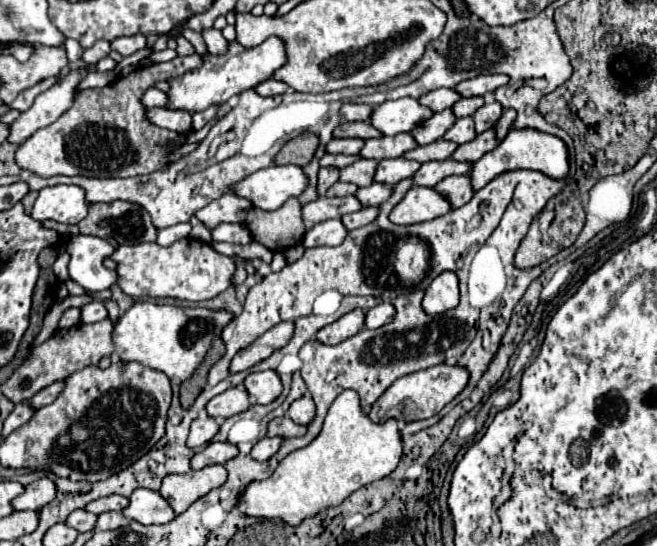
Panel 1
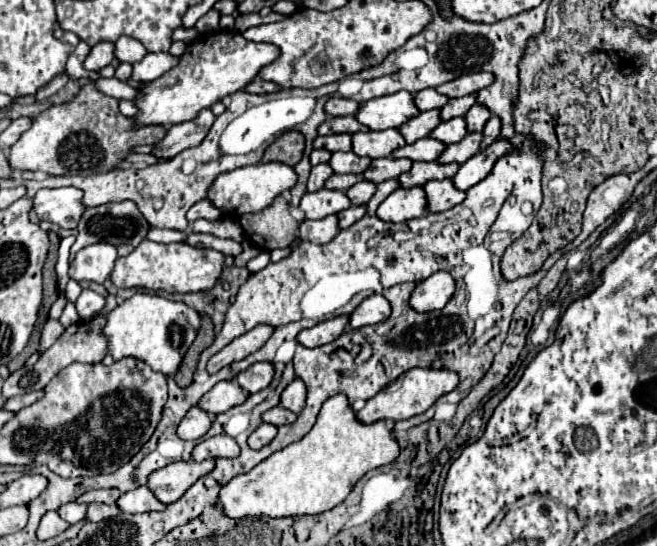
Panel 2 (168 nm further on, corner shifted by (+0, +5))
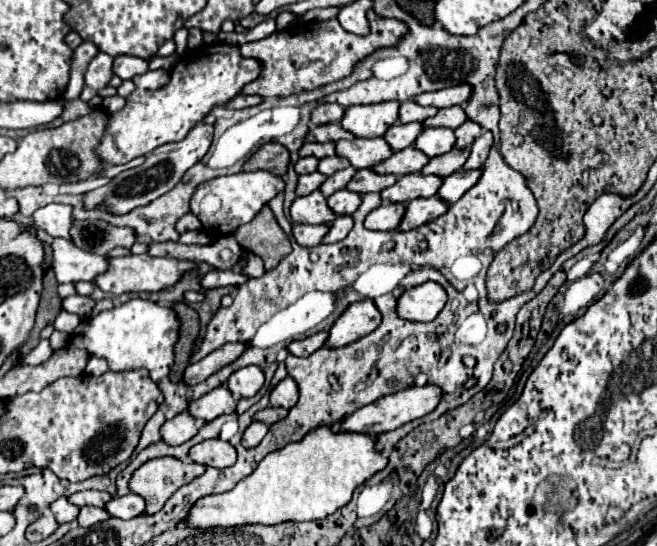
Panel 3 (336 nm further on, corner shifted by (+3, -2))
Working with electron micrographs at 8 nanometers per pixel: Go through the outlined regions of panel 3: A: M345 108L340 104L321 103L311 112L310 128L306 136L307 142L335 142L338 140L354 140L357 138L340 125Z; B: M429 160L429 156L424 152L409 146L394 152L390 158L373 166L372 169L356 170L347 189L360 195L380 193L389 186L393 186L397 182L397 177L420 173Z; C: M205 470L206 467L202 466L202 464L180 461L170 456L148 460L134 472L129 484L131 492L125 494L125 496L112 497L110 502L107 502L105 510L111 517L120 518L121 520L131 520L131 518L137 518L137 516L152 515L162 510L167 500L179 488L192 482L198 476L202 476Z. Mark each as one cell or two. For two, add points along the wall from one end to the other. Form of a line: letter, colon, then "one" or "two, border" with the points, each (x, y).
A: two, border (338, 123), (330, 122), (310, 125)
B: two, border (371, 169), (379, 173), (394, 173), (397, 176)
C: two, border (131, 492), (138, 494), (145, 502), (145, 514)

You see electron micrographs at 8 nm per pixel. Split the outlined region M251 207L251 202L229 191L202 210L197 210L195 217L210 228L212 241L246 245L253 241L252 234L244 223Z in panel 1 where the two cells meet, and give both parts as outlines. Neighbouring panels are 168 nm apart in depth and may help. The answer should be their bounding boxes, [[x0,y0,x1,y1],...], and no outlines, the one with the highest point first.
[[195,191,251,230],[211,223,253,245]]

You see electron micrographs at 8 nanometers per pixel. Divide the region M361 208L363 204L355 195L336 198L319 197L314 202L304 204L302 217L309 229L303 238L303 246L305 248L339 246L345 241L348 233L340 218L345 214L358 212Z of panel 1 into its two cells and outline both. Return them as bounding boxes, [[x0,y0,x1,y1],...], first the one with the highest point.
[[302,195,363,228],[303,218,348,248]]

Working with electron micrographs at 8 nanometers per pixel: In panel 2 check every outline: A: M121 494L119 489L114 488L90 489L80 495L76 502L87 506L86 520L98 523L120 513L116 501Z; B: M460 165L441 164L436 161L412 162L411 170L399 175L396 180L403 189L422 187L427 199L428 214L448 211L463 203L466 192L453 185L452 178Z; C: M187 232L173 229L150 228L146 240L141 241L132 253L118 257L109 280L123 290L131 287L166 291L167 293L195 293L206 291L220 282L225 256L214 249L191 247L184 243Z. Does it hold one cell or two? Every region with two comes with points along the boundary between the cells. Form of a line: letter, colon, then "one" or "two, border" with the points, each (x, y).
A: two, border (115, 504), (91, 502), (87, 506)
B: two, border (451, 179), (429, 180), (423, 187)
C: two, border (146, 240), (165, 243), (183, 241)

